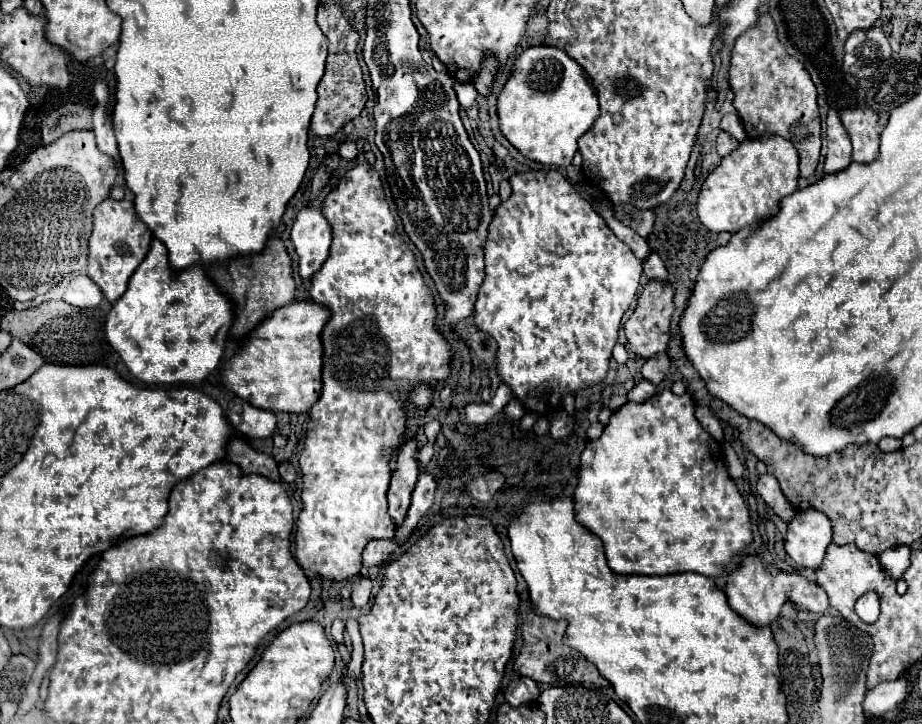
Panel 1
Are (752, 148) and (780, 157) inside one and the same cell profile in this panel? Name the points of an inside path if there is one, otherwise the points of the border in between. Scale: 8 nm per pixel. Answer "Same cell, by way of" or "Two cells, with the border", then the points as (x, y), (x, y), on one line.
Same cell, by way of (770, 144), (779, 146)

